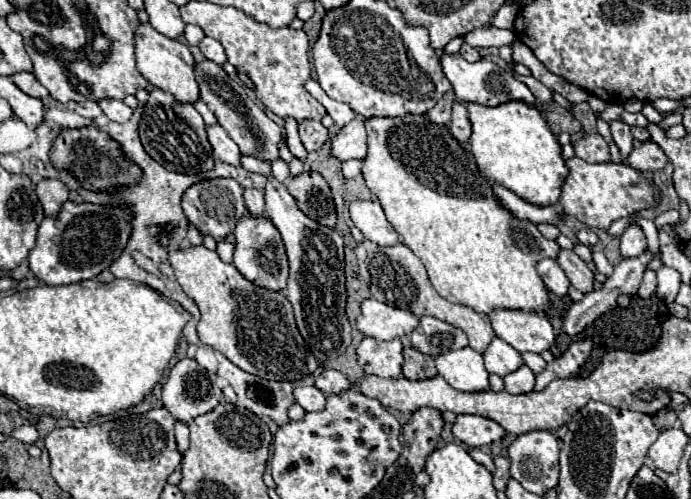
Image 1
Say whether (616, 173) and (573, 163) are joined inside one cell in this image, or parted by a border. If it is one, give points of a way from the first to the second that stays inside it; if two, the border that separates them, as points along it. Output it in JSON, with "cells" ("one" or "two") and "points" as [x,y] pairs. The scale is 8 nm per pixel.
{"cells":"one","points":[[594,169]]}

